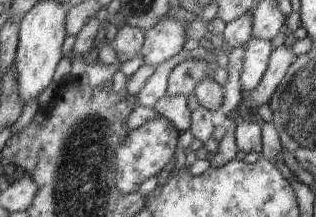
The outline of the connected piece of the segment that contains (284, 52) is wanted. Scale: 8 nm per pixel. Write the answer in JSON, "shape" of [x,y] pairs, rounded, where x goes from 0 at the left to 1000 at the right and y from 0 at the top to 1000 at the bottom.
{"shape":[[[896,203],[861,230],[845,323],[826,364],[826,387],[801,424],[788,429],[782,456],[788,498],[820,498],[832,479],[851,475],[858,442],[870,433],[877,396],[896,378],[896,355],[908,341],[908,323],[915,323],[934,267],[927,212]]]}

